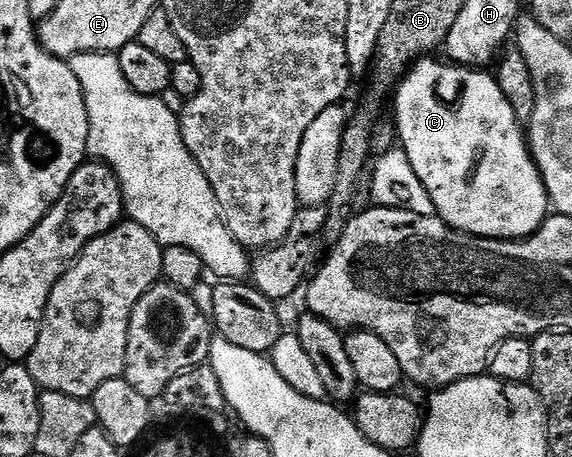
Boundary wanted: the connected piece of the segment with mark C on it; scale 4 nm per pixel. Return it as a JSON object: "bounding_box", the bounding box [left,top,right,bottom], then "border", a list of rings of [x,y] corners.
{"bounding_box":[394,56,550,238],"border":[[[432,56],[421,58],[405,73],[394,91],[394,130],[399,141],[400,138],[404,141],[402,149],[414,172],[418,172],[418,180],[430,192],[437,215],[455,230],[479,238],[529,238],[549,217],[550,203],[544,178],[532,158],[522,124],[514,116],[514,108],[510,108],[510,100],[502,96],[502,88],[491,73],[436,60]]]}

